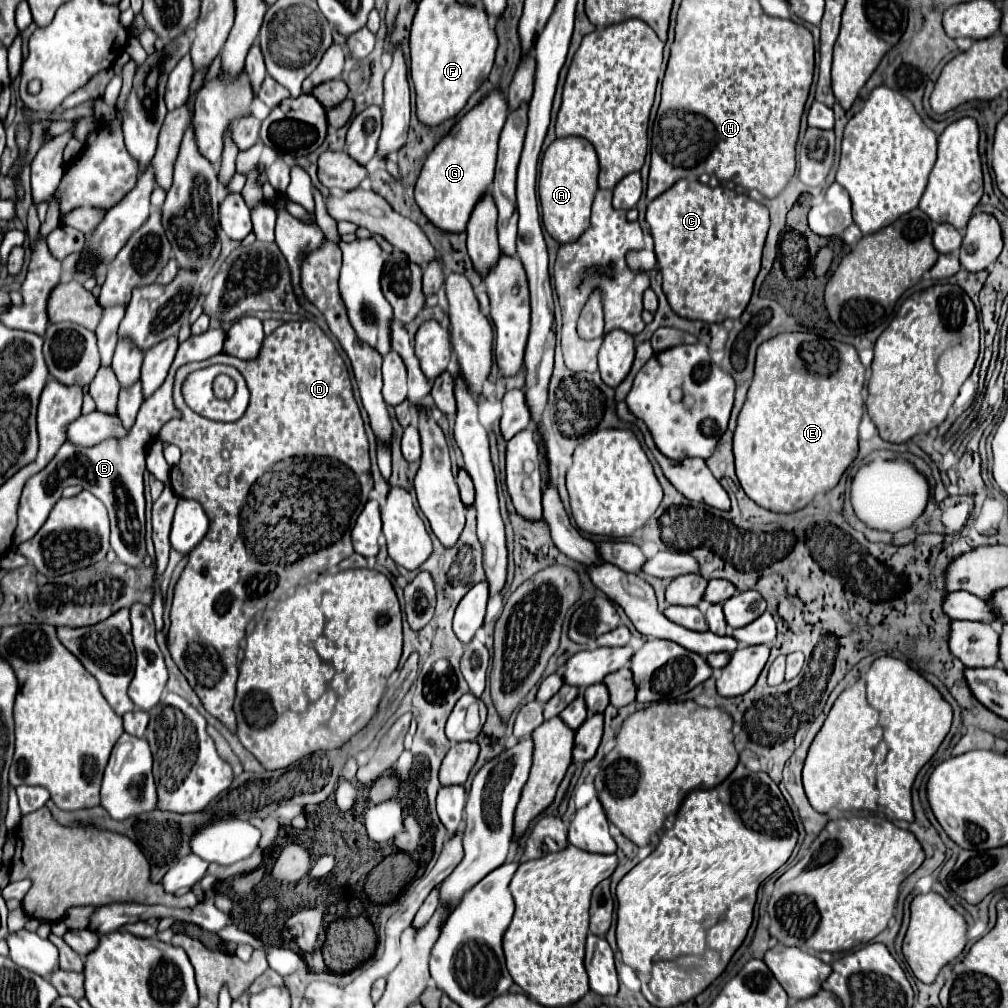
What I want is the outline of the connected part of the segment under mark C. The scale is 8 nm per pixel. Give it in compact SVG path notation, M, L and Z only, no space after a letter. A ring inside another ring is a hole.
M679 179L679 183L647 205L647 223L651 225L651 235L655 239L663 291L671 309L679 317L723 323L725 319L737 319L745 311L753 293L755 277L761 269L761 251L769 229L769 211L765 205L727 187L709 187Z

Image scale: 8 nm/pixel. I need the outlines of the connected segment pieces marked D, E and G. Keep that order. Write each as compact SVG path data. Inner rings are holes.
M287 321L283 325L279 325L271 335L267 335L263 339L263 349L259 351L259 357L255 361L241 361L237 357L231 357L227 353L219 353L215 357L209 357L205 361L199 363L189 363L183 365L177 375L175 375L175 387L173 387L173 399L175 399L175 407L181 411L181 419L171 419L169 423L163 425L163 429L159 431L159 439L163 443L173 443L181 449L181 461L175 465L175 469L171 469L171 487L179 497L187 497L187 499L197 499L205 513L211 519L211 527L209 533L203 537L203 541L199 543L197 549L191 549L189 553L189 561L187 567L183 569L183 573L179 575L177 583L175 583L175 595L173 595L173 603L171 603L171 625L167 631L167 647L169 653L175 661L175 665L179 667L179 671L185 675L185 679L189 681L191 689L197 693L197 697L201 699L203 707L207 713L211 713L213 717L217 717L229 731L235 731L235 715L233 715L233 699L235 699L235 683L237 683L237 653L239 653L239 641L245 637L245 629L249 625L249 621L253 619L253 615L257 611L263 611L267 607L267 603L271 599L277 599L281 593L287 591L287 581L289 587L297 587L301 579L309 577L311 573L325 573L331 567L339 565L343 559L347 559L349 555L353 555L353 545L351 545L351 529L359 517L359 513L363 511L365 503L367 503L367 495L373 489L373 477L371 477L371 461L369 461L369 443L367 443L367 435L363 429L363 419L361 419L361 411L357 407L357 401L353 397L353 389L351 389L351 379L347 373L347 367L341 359L341 355L337 353L333 341L323 333L323 329L315 323L315 321ZM217 363L227 363L233 365L247 381L251 399L249 399L249 407L243 413L243 417L239 421L233 423L219 423L219 421L209 421L201 415L197 415L195 411L191 411L187 407L187 403L183 401L181 395L181 387L183 381L187 379L189 373L197 371L197 369L205 369L209 365L217 365ZM227 449L229 451L229 459L223 459L221 451ZM221 475L229 475L229 485L227 487L219 487L217 485L217 477Z
M781 333L757 349L755 377L737 419L733 453L739 483L759 507L773 513L799 511L817 493L831 491L839 483L859 451L863 383L865 367L859 361L857 349L847 343L823 339L813 333Z
M493 89L483 95L483 99L467 111L435 145L431 157L427 157L421 175L415 185L415 199L421 211L443 231L465 231L471 211L479 197L489 189L495 173L497 141L507 119L507 99L501 89Z

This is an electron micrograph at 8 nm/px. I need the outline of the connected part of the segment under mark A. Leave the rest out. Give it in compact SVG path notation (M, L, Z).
M563 137L555 139L541 159L539 173L539 201L541 201L541 221L547 233L559 243L577 241L589 227L591 203L597 191L599 161L593 145L583 137Z

